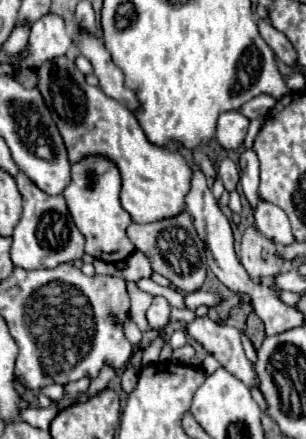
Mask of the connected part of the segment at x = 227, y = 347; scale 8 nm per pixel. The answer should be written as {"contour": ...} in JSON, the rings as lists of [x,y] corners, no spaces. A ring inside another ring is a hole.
{"contour":[[[194,318],[192,322],[182,322],[182,328],[242,384],[248,388],[260,388],[260,378],[252,362],[244,356],[240,332],[234,326],[218,324],[210,318]]]}

